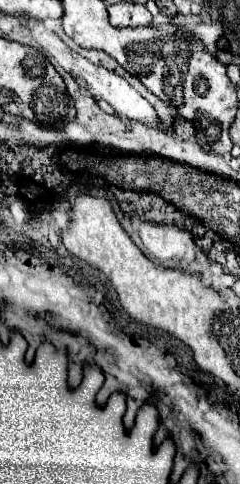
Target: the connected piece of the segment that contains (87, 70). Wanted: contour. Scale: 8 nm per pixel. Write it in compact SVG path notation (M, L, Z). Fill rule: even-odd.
M27 21L27 27L29 27L31 35L41 43L41 47L43 47L47 53L51 53L51 55L59 61L59 65L79 83L79 87L87 89L87 91L89 91L93 97L97 97L97 99L105 99L105 101L115 109L115 113L117 113L119 117L137 119L137 121L143 121L143 123L147 123L147 125L151 125L151 127L159 127L159 119L157 119L153 107L149 105L149 101L143 99L123 77L119 77L119 75L107 71L105 67L93 65L91 61L87 61L85 57L81 57L79 53L71 51L57 35L51 35L49 31L45 31L43 23L39 23L39 21Z

